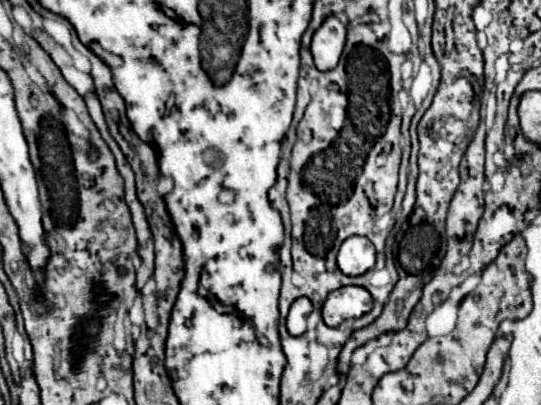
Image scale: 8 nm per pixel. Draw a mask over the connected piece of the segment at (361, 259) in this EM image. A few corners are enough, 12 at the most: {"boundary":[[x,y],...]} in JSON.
{"boundary":[[364,236],[344,240],[338,266],[346,276],[374,268],[376,250]]}

